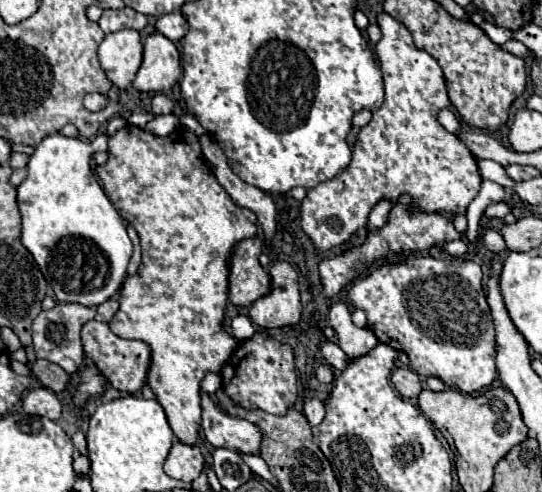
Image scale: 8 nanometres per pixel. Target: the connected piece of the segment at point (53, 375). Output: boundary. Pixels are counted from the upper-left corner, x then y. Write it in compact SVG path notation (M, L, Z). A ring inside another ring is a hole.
M37 359L35 363L27 363L27 365L29 365L29 369L33 371L33 375L35 375L47 389L51 389L51 391L55 391L55 393L63 391L63 389L67 387L67 383L69 383L69 375L67 375L59 365L55 365L55 363L49 363L49 361L45 361L45 359Z

